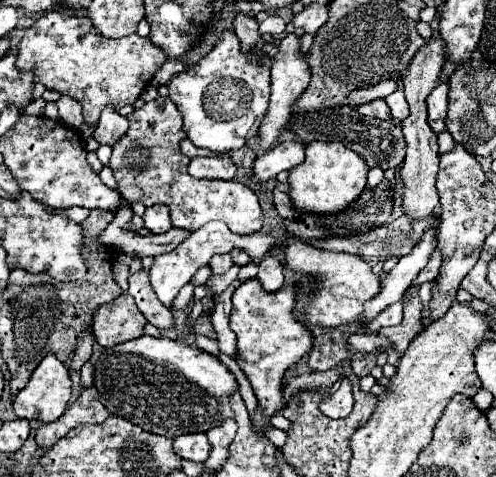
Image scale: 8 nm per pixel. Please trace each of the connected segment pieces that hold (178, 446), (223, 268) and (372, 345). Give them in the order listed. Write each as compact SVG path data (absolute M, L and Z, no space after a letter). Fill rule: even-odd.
M189 433L189 435L181 435L181 437L175 437L175 445L173 445L175 453L183 459L189 459L189 461L205 461L211 453L211 443L207 439L205 433Z
M229 253L227 255L215 255L209 261L209 265L211 265L211 269L213 269L215 275L223 275L223 273L227 273L233 267L233 259L231 259Z
M353 333L347 343L349 343L347 349L349 349L349 351L355 351L355 353L357 353L357 351L359 351L359 353L363 353L363 351L371 353L371 351L377 349L377 347L391 345L389 341L385 341L385 337L367 337L367 335L359 335L359 333Z

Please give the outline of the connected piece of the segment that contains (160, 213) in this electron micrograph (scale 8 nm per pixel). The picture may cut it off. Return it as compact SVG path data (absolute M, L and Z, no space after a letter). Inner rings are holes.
M153 205L147 207L145 215L143 215L145 227L153 233L165 233L171 229L171 219L169 219L169 209L167 205Z

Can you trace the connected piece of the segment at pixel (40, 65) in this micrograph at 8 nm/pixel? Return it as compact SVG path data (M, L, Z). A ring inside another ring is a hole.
M57 11L41 15L25 31L17 57L21 71L35 71L35 81L43 83L47 89L77 99L83 105L83 117L89 125L97 125L99 113L107 105L119 109L135 103L165 63L167 55L151 41L151 37L133 33L121 39L107 39L97 33L89 17L69 17Z

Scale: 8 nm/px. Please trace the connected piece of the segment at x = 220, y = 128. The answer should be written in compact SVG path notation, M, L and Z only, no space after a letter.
M225 29L215 49L197 65L177 73L169 81L169 99L183 115L183 129L195 147L205 147L213 153L229 153L245 147L255 135L259 121L267 109L269 69L273 57L245 53L241 41L231 29Z

